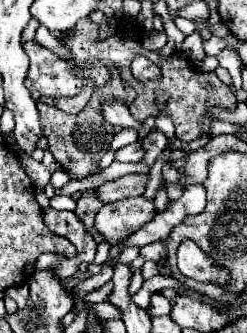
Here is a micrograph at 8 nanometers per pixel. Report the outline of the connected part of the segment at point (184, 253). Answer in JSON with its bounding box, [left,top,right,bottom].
[177,240,229,284]

